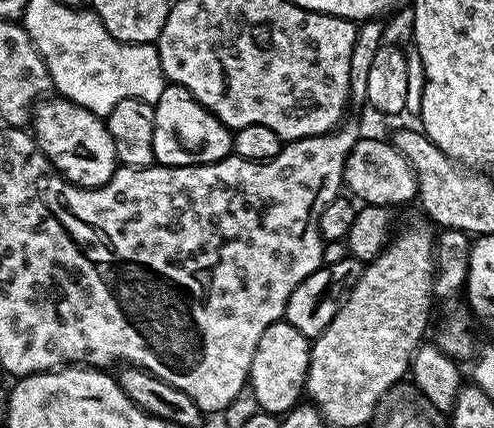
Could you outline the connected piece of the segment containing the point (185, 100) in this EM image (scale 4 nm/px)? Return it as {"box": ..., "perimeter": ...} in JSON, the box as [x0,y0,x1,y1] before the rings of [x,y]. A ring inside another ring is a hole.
{"box":[153,84,233,167],"perimeter":[[[164,84],[161,99],[154,102],[153,155],[160,165],[185,167],[221,161],[233,149],[233,133],[180,85]]]}

